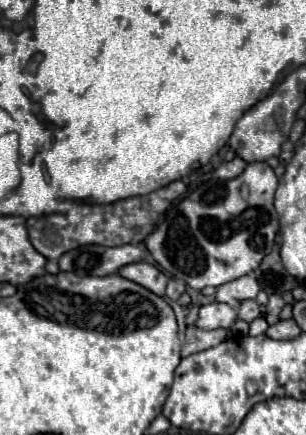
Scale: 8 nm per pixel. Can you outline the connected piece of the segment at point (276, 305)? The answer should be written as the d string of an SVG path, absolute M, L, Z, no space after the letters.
M271 294L269 296L269 302L265 306L265 310L267 310L267 322L269 324L273 324L273 322L279 320L279 312L283 310L283 306L285 306L285 302L283 302L283 298L279 294Z

